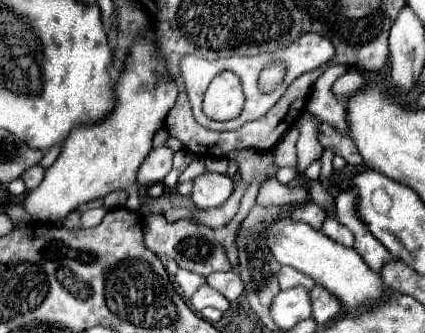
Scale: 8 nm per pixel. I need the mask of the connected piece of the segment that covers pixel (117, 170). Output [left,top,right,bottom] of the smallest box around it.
[23,39,177,225]

